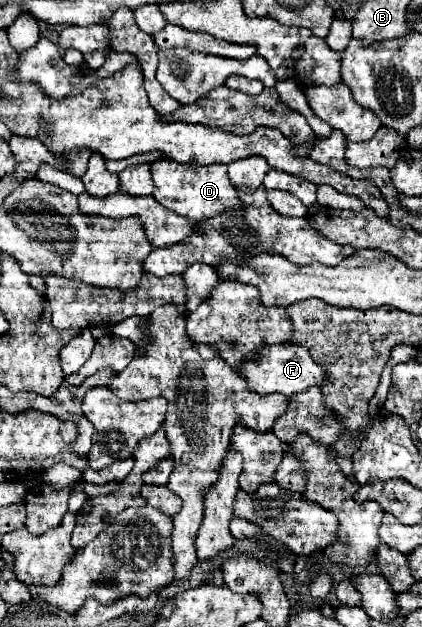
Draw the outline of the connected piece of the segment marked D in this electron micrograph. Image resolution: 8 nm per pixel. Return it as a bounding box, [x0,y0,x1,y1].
[150,159,240,221]

